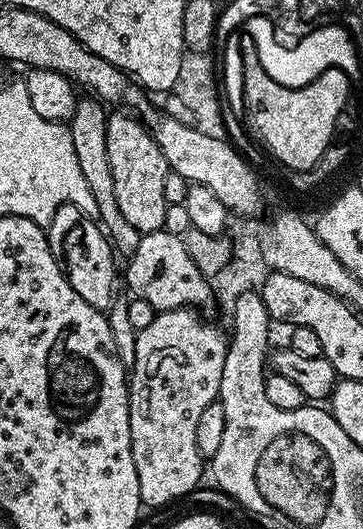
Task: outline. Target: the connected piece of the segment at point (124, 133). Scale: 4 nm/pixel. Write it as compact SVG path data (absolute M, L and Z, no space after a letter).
M115 111L107 118L107 149L109 161L115 161L113 186L119 189L117 207L123 205L121 215L131 217L129 223L140 233L158 233L165 223L167 200L165 199L165 179L169 168L165 155L152 137L151 130L138 116L126 117L126 112Z

